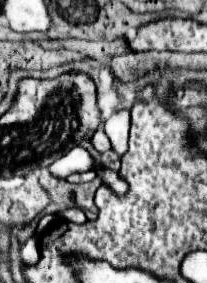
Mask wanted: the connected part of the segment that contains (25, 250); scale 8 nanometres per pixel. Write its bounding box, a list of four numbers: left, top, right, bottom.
[19,236,39,264]

